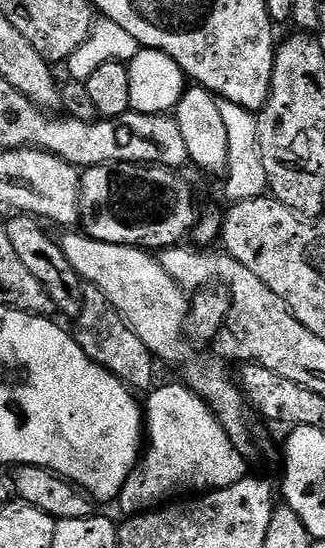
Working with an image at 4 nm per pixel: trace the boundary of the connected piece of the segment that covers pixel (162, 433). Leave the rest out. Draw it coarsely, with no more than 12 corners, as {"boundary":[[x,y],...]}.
{"boundary":[[184,383],[148,394],[147,444],[119,506],[226,489],[247,473]]}

